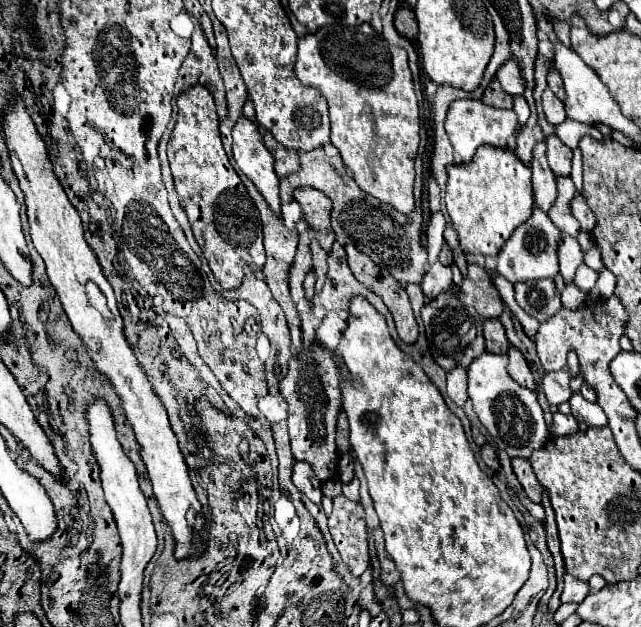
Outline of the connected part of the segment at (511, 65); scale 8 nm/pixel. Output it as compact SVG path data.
M508 60L504 66L498 68L496 72L496 80L502 84L502 88L510 94L510 96L520 96L524 92L524 80L520 76L520 68L516 64L516 60Z

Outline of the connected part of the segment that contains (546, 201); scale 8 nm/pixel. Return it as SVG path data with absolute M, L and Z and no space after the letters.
M538 144L534 148L534 160L530 162L532 168L532 186L534 186L534 200L536 204L548 212L552 208L552 204L558 198L558 190L556 190L556 176L550 170L548 162L546 162L546 152L544 152L544 144Z

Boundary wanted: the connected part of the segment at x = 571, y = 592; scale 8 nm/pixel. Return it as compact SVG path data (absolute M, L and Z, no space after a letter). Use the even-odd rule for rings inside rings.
M566 574L564 576L564 590L562 590L562 602L582 602L590 594L588 582Z

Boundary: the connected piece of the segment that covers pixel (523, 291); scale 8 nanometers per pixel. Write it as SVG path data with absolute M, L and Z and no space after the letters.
M528 280L528 282L516 282L514 284L516 302L518 306L534 316L536 320L544 322L550 316L554 316L562 304L560 304L560 292L556 290L552 280Z

